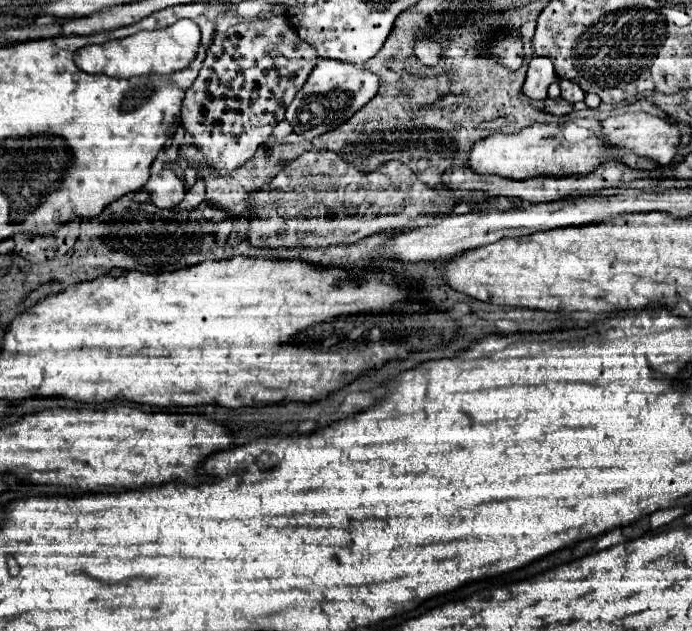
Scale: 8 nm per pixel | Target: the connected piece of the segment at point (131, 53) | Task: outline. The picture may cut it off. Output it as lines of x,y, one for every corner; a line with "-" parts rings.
182,18
162,30
152,30
152,32
144,30
120,40
108,40
104,44
90,44
90,46
78,48
72,58
74,58
74,64
82,72
106,74
112,78
132,78
132,76
144,76
144,74
172,74
192,64
200,46
200,36
202,36
200,26
190,18

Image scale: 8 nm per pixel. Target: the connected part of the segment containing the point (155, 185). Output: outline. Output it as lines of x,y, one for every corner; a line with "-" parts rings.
168,168
150,176
144,190
150,194
150,202
158,208
174,208
178,202
182,202
186,192
182,180

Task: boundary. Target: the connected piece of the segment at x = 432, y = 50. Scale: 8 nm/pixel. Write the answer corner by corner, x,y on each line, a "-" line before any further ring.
442,40
438,42
422,42
422,46
418,46
418,60
426,66
436,64
442,58

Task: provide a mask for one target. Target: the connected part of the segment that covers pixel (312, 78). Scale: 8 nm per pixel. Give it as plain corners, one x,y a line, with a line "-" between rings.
320,58
310,72
302,90
296,92
294,102
286,110
286,120
292,124
294,132
306,140
312,140
324,132
338,128
342,122
350,120
360,108
364,108
380,90
380,78
364,66
356,66
342,60

